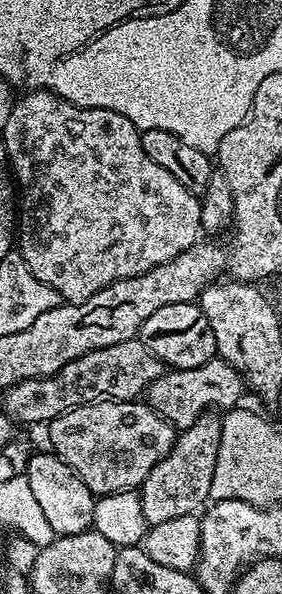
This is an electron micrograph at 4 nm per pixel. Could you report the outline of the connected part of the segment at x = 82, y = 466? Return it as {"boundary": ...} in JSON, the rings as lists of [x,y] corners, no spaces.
{"boundary":[[[142,401],[93,403],[77,407],[50,420],[48,430],[50,430],[51,443],[49,446],[53,454],[61,457],[96,497],[141,488],[148,473],[152,473],[156,464],[170,452],[176,438],[175,428],[171,427],[170,422],[167,419],[161,419],[149,405]]]}

